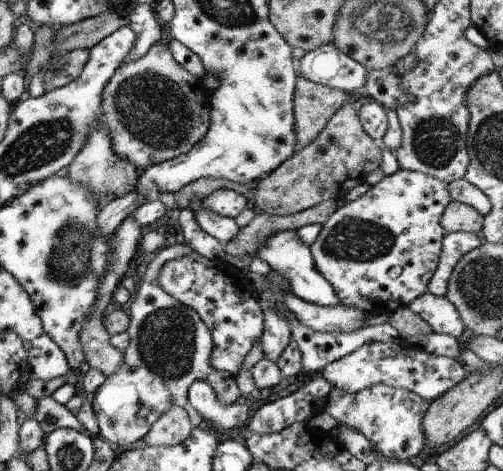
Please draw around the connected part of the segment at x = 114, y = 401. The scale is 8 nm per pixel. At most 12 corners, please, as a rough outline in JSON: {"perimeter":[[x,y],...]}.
{"perimeter":[[179,239],[148,262],[128,306],[122,363],[89,397],[97,436],[126,446],[206,382],[240,396],[215,370],[206,326],[157,284]]}

